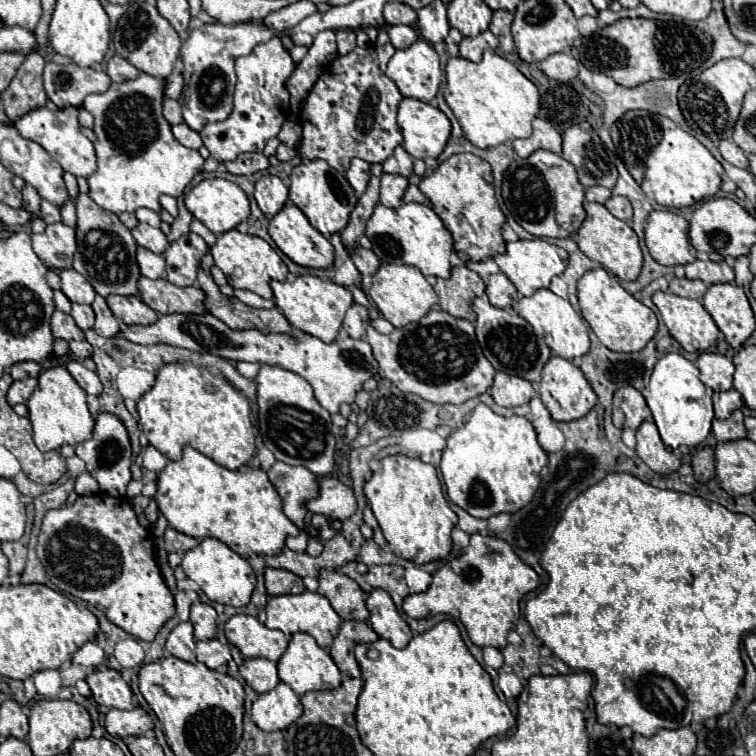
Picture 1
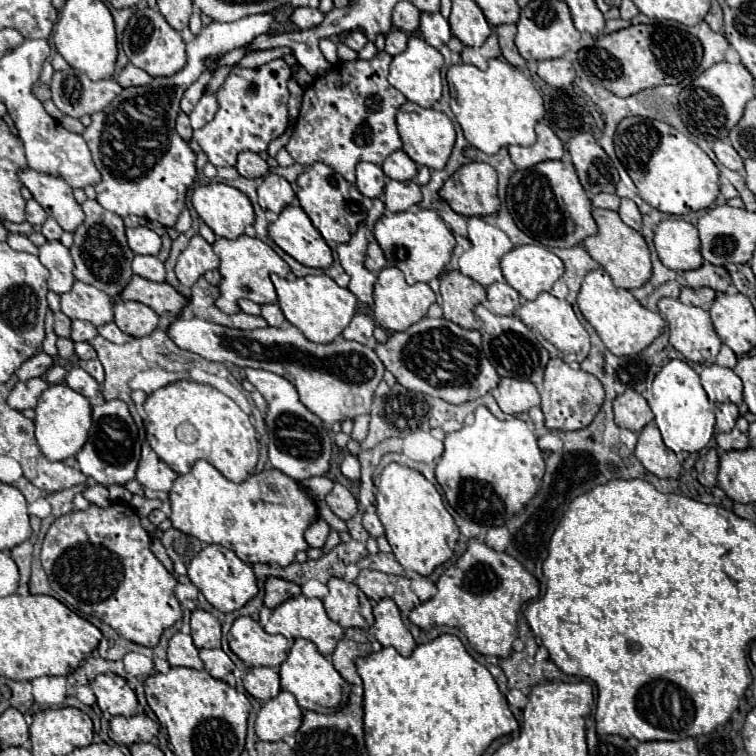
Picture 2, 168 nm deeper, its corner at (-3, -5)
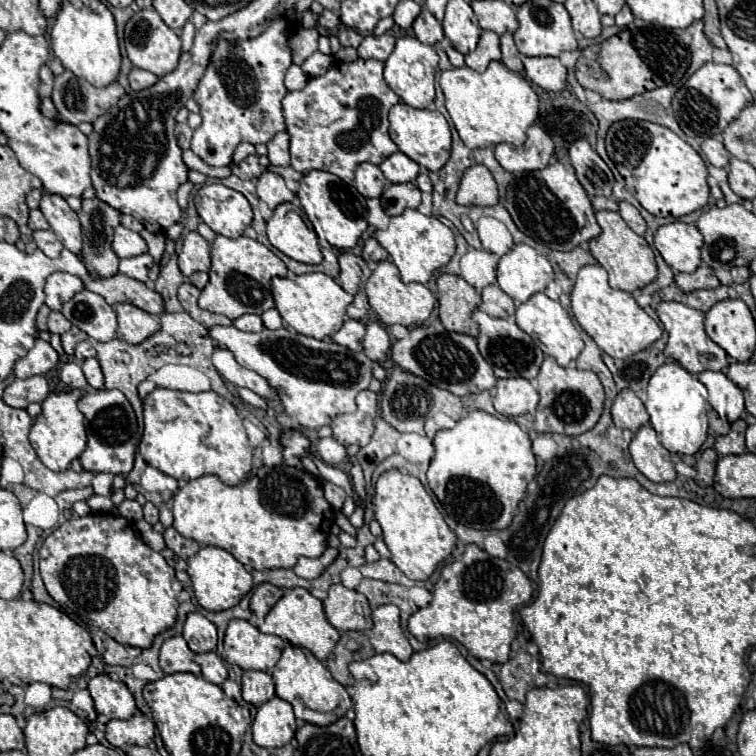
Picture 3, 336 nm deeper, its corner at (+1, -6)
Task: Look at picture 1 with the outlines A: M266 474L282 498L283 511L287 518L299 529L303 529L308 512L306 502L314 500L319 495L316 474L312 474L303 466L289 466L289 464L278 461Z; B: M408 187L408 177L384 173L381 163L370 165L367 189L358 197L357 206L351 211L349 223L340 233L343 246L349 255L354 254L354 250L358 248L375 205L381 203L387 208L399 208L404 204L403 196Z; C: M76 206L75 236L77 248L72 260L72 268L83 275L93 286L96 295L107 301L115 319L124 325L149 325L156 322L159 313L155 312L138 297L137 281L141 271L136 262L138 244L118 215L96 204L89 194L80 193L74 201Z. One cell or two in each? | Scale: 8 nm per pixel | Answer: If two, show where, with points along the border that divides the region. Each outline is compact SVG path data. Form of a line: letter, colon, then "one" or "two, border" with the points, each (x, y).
A: one
B: two, border (384, 173), (379, 180), (380, 202)
C: two, border (137, 296), (109, 294), (105, 298)

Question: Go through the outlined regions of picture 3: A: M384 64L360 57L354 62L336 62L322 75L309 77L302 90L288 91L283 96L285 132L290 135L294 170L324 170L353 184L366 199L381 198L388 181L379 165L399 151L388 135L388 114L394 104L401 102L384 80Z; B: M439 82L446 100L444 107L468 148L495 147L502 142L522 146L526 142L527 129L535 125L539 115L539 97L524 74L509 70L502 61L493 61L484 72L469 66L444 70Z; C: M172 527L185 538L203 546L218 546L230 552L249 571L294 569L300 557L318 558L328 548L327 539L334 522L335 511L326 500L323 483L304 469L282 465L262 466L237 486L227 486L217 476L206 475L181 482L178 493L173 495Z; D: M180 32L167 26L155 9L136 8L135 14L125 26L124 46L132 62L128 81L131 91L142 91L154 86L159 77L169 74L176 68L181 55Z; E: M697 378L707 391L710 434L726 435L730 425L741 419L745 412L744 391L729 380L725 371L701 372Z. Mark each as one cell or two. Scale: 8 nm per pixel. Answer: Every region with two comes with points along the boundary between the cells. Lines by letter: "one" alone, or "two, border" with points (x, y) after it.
A: two, border (378, 165), (365, 161), (361, 163), (354, 170), (353, 183)
B: one
C: one
D: two, border (133, 67), (140, 67), (159, 76)
E: two, border (710, 410), (714, 410), (722, 419), (730, 424)

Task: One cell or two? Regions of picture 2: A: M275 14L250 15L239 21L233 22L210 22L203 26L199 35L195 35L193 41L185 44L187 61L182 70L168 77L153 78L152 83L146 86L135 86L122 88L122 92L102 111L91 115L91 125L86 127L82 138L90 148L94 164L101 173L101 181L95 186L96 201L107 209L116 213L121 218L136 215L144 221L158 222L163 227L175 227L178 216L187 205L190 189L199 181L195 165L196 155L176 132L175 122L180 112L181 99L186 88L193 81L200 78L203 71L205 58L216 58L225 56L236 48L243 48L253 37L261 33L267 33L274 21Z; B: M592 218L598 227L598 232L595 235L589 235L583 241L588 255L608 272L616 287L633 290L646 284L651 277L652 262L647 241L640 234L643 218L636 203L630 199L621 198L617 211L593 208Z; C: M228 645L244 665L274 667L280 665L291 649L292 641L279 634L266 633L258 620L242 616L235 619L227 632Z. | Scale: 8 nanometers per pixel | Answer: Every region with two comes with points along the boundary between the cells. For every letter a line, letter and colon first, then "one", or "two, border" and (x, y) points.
A: one
B: two, border (617, 211), (617, 215), (627, 225), (639, 232)
C: one

